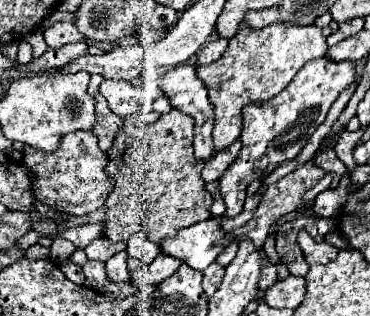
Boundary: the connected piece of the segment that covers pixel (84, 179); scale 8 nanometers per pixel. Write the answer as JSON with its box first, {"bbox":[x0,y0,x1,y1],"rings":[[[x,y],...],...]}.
{"bbox":[22,131,114,215],"rings":[[[74,131],[64,135],[60,147],[52,153],[38,151],[24,145],[22,163],[32,173],[32,193],[34,199],[46,203],[68,215],[88,215],[106,203],[106,197],[112,193],[114,179],[106,175],[108,157],[100,151],[98,139],[92,131]]]}

